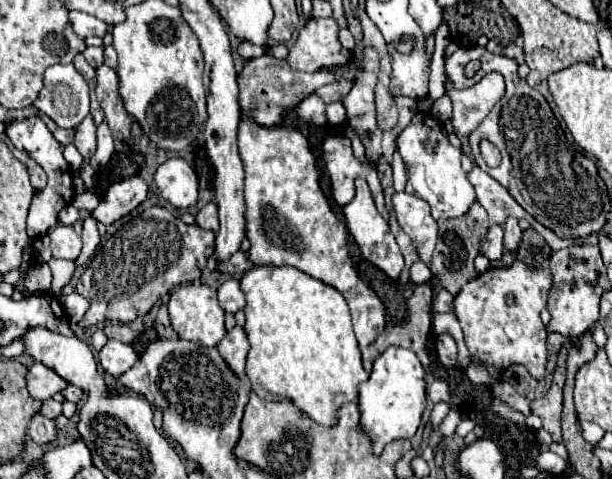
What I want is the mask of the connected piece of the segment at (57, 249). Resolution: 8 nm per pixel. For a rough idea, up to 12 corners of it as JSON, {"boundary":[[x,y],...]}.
{"boundary":[[56,225],[48,231],[52,257],[76,259],[82,241],[74,227]]}

